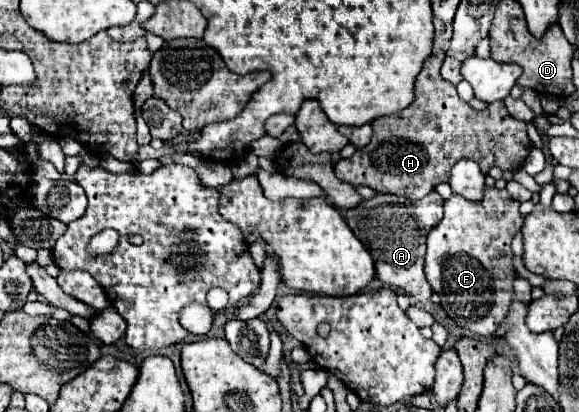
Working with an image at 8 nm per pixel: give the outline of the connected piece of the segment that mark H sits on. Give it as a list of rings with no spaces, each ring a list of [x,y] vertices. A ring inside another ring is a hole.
[[[434,18],[434,54],[424,62],[416,78],[414,102],[400,114],[374,120],[374,134],[366,148],[354,152],[352,158],[336,164],[336,176],[352,186],[368,186],[380,194],[396,194],[410,200],[418,200],[432,192],[440,182],[448,182],[448,172],[456,160],[470,158],[480,164],[480,170],[488,174],[492,166],[502,170],[522,168],[530,140],[526,134],[526,122],[512,118],[502,102],[492,102],[484,110],[476,112],[456,94],[456,88],[442,80],[440,66],[444,52],[452,38],[452,26]]]

